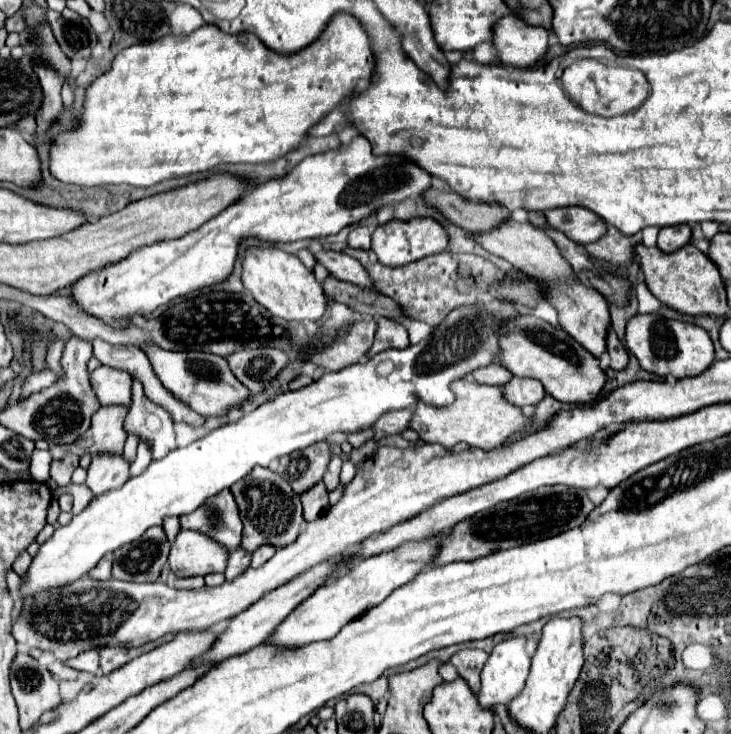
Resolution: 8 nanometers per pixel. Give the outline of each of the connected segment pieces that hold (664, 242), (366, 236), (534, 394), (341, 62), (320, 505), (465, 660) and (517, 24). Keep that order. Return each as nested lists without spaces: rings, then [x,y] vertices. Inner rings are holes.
[[[676,226],[676,228],[660,228],[660,234],[658,234],[658,248],[662,252],[674,252],[682,246],[686,246],[690,242],[690,236],[692,236],[692,230],[690,226]]]
[[[356,226],[356,228],[348,234],[348,244],[350,244],[350,248],[370,250],[370,236],[372,236],[372,230],[370,230],[370,228],[366,228],[366,226]]]
[[[512,378],[508,384],[502,386],[502,392],[504,392],[504,398],[522,408],[522,406],[536,406],[544,396],[544,386],[538,382],[538,380],[532,380],[532,378]]]
[[[336,14],[322,36],[310,44],[308,48],[294,52],[294,54],[278,54],[270,48],[266,48],[260,40],[256,40],[254,34],[250,32],[238,32],[238,34],[226,34],[218,26],[204,24],[202,28],[184,34],[184,36],[164,36],[148,44],[136,44],[124,48],[112,62],[110,70],[98,76],[88,88],[86,88],[86,100],[82,106],[82,114],[76,118],[76,126],[70,132],[56,134],[50,146],[50,172],[56,180],[64,184],[76,184],[84,188],[94,188],[94,186],[108,186],[108,184],[128,184],[128,186],[152,186],[162,180],[170,178],[180,178],[196,172],[208,172],[216,168],[218,164],[262,164],[262,162],[274,162],[288,154],[290,150],[298,148],[302,140],[308,136],[308,130],[322,120],[324,114],[328,114],[332,108],[336,108],[344,98],[352,96],[354,88],[358,82],[368,82],[372,76],[372,48],[370,48],[370,38],[360,26],[360,22],[350,16],[350,14]]]
[[[318,482],[314,488],[304,492],[300,496],[300,500],[302,500],[304,520],[306,522],[312,522],[312,520],[320,518],[326,512],[326,508],[328,508],[328,492],[324,488],[324,482]]]
[[[460,650],[450,660],[458,668],[460,676],[468,682],[468,686],[474,694],[478,694],[478,690],[480,690],[480,672],[482,672],[486,658],[488,658],[488,654],[484,650]]]
[[[504,16],[504,20],[496,22],[496,40],[492,44],[502,64],[528,68],[546,54],[548,30],[528,26],[518,16]]]

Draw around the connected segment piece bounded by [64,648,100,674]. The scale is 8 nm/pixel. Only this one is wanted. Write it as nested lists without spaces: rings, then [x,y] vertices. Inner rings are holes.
[[[92,648],[88,652],[82,652],[78,654],[76,658],[70,658],[64,662],[66,666],[74,668],[74,670],[80,670],[80,672],[90,672],[90,674],[98,674],[100,666],[98,666],[98,650]]]

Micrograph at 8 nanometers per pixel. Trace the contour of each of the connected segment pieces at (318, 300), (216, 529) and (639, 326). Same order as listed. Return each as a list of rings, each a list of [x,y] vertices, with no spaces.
[[[248,248],[244,256],[242,282],[246,292],[252,294],[256,302],[284,320],[316,322],[328,304],[328,298],[324,296],[324,290],[316,282],[314,274],[294,254],[286,254],[278,248]]]
[[[230,490],[218,492],[212,500],[206,500],[200,508],[196,508],[196,512],[180,516],[180,526],[182,530],[202,532],[228,552],[236,550],[242,540],[242,520]]]
[[[636,314],[626,324],[626,346],[638,358],[640,366],[662,378],[698,376],[714,362],[714,346],[708,332],[696,324],[666,320],[658,314]]]

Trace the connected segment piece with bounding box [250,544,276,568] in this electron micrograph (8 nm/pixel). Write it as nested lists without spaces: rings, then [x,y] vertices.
[[[264,544],[264,546],[260,546],[254,554],[252,554],[252,568],[258,568],[260,564],[264,564],[266,560],[270,560],[270,556],[276,552],[276,548],[274,546],[270,546],[270,544]]]

